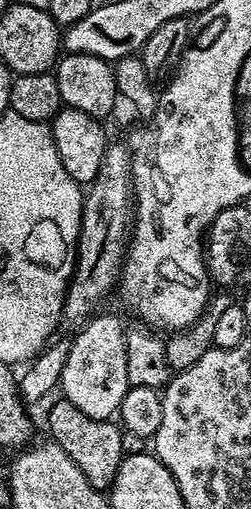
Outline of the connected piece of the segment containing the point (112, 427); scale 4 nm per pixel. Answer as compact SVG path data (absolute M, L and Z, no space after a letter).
M65 399L58 400L52 403L51 410L47 413L50 440L57 442L61 451L65 451L65 455L69 455L69 459L81 467L81 475L89 479L92 487L100 491L110 490L125 456L121 447L124 430L114 420L93 419L85 415L85 411L73 407L73 403Z

